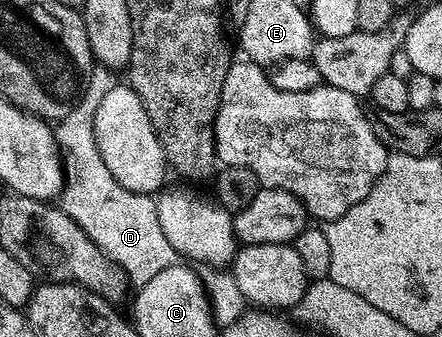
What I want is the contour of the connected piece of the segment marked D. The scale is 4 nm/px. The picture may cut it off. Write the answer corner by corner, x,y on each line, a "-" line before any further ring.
94,65
88,72
87,83
80,92
78,102
71,107
69,114
63,116
54,127
53,135
56,144
59,145
64,167
64,186
59,195
59,208
86,232
86,236
102,250
103,255
111,263
115,264
122,273
124,271
127,274
126,279
128,281
131,279
132,285
138,286
147,282
149,278
153,278
153,275
159,274
161,270
168,268
169,265
178,263
179,255
176,248
170,245
161,228
155,200
148,193
126,190
125,186
121,186
113,178
113,174
105,165
104,158
101,157
100,150
97,149
95,116
102,98
105,98
105,95
117,86
115,76
116,73
112,69
103,65

